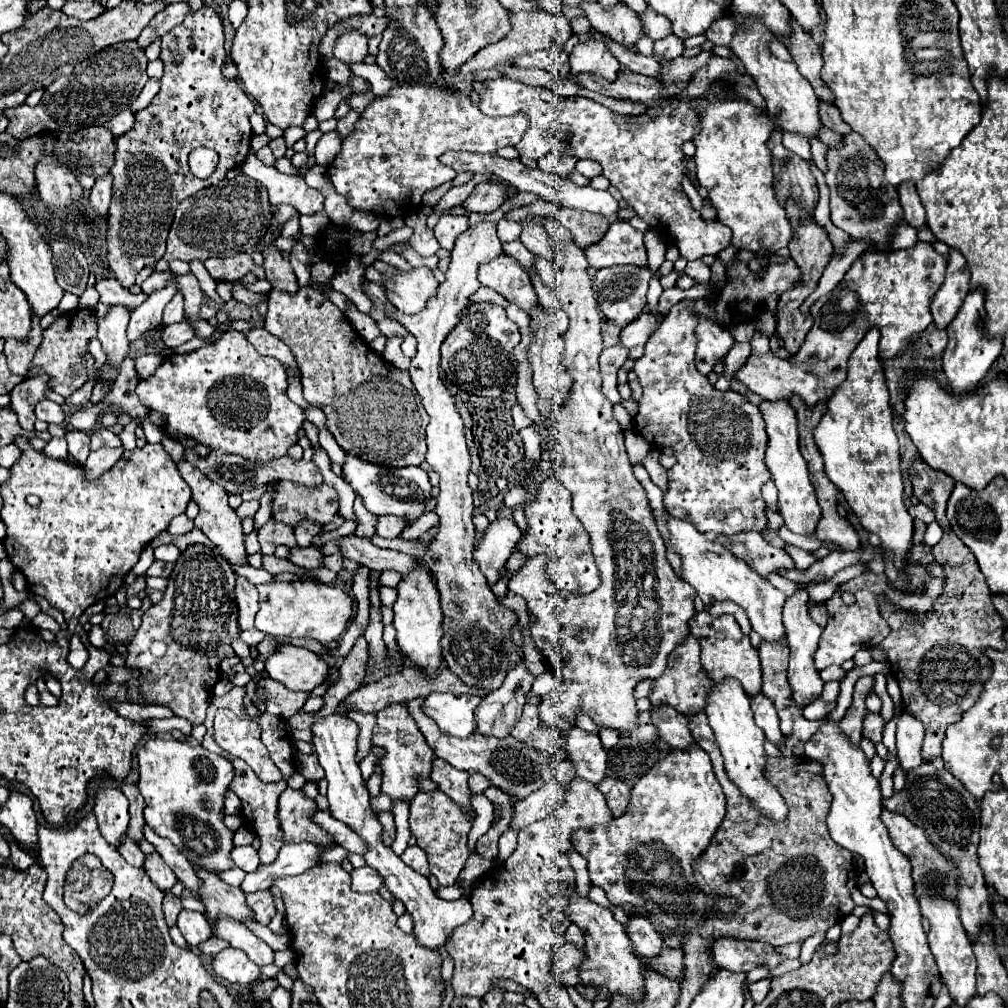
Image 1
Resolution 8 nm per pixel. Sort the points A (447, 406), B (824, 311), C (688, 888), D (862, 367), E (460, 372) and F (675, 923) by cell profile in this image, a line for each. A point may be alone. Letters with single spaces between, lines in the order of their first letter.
A
B
C F
D
E

